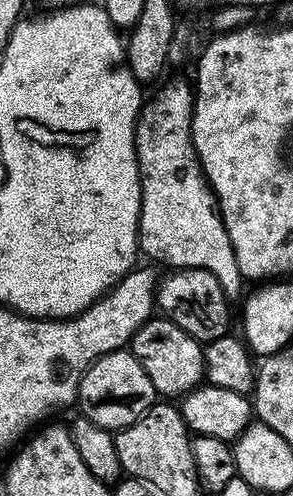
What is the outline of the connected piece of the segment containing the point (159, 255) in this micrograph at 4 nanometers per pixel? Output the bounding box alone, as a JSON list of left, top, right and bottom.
[135,81,245,299]

